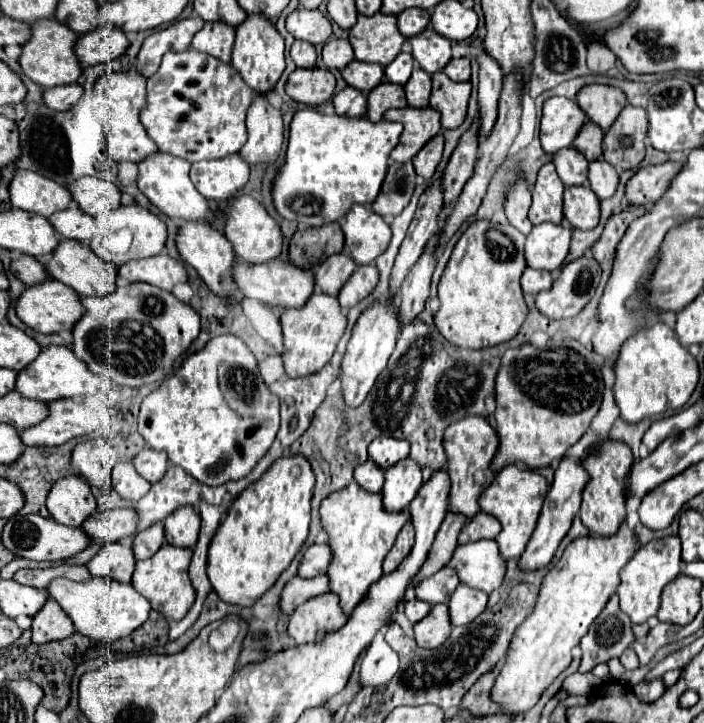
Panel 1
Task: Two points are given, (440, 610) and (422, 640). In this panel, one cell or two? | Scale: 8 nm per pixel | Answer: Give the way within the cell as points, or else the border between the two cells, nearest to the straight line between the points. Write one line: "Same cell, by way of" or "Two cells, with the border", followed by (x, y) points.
Same cell, by way of (435, 623), (421, 634)

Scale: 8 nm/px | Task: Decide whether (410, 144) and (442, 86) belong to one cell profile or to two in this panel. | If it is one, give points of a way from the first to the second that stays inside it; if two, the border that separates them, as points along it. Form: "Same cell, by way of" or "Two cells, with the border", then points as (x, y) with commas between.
Two cells, with the border (430, 107), (434, 108), (435, 110), (437, 110), (437, 112), (441, 113), (442, 129)

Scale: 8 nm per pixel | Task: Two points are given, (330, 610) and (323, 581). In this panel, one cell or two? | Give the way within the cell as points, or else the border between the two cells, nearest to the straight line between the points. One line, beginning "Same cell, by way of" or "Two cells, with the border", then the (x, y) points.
Two cells, with the border (289, 617), (299, 606), (302, 606), (305, 602), (308, 602), (311, 598), (316, 598), (317, 596), (320, 596), (321, 594), (326, 594), (330, 591)

